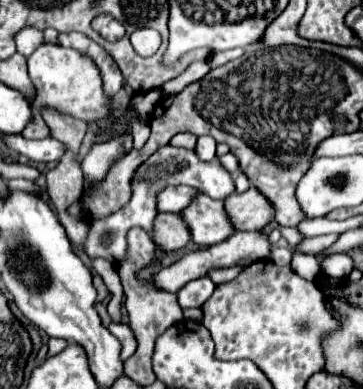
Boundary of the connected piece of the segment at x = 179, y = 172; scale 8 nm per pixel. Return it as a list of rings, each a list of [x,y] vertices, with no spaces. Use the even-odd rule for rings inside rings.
[[[162,145],[160,149],[156,149],[156,153],[152,153],[134,173],[132,177],[132,197],[130,201],[116,213],[102,217],[98,221],[88,221],[90,229],[88,229],[88,237],[84,243],[84,253],[90,259],[106,259],[110,263],[122,263],[126,259],[126,251],[128,251],[128,241],[126,235],[130,231],[130,227],[142,227],[150,237],[152,237],[152,229],[154,229],[154,219],[156,219],[156,197],[162,189],[170,187],[170,185],[188,185],[188,183],[200,183],[200,191],[206,195],[214,195],[216,199],[226,199],[230,193],[234,193],[234,181],[230,177],[230,173],[222,167],[220,159],[214,157],[212,161],[202,161],[198,159],[194,149],[182,149],[182,147],[174,147],[174,145]],[[104,231],[112,231],[112,243],[108,247],[104,247],[100,243],[100,237]]]

